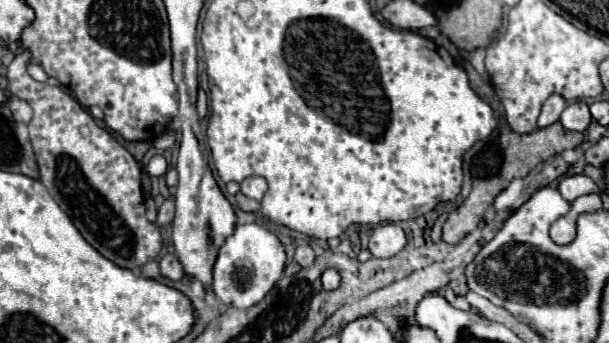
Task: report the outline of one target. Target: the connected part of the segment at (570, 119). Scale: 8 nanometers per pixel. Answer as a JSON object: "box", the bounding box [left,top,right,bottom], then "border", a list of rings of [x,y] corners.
{"box":[560,101,592,133],"border":[[[582,101],[568,105],[560,115],[560,123],[568,131],[582,131],[584,133],[588,129],[590,121],[592,121],[592,115],[588,111],[588,105]]]}

